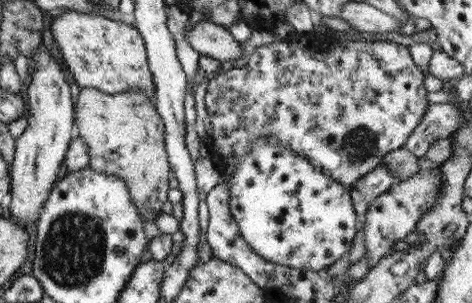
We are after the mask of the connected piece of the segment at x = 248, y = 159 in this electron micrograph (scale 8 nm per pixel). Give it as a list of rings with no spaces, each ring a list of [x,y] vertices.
[[[258,137],[256,143],[252,143],[250,151],[246,155],[243,155],[241,162],[236,165],[234,173],[228,177],[228,180],[222,178],[221,183],[228,186],[231,195],[229,198],[229,205],[231,205],[229,209],[231,209],[231,217],[233,217],[233,220],[237,223],[237,227],[239,227],[240,237],[251,247],[251,250],[256,255],[263,257],[267,261],[271,261],[271,263],[295,267],[295,269],[301,269],[302,271],[316,272],[325,269],[325,267],[331,267],[333,263],[337,263],[353,247],[355,235],[357,235],[358,228],[361,225],[361,219],[359,219],[355,213],[355,208],[353,208],[351,190],[349,190],[351,188],[344,187],[341,183],[324,175],[320,170],[309,164],[307,158],[291,153],[286,145],[282,145],[275,137]]]

